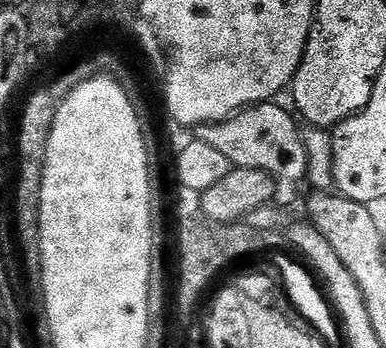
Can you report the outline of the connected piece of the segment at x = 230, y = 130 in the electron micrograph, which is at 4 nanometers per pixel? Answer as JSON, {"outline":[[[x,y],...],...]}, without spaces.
{"outline":[[[269,100],[240,110],[230,118],[224,118],[221,122],[210,122],[206,126],[197,126],[194,130],[195,141],[210,144],[217,152],[222,152],[226,160],[230,160],[233,168],[256,168],[271,176],[274,183],[274,198],[281,207],[286,208],[296,198],[296,189],[308,182],[308,161],[306,160],[306,148],[304,147],[304,135],[301,127],[296,127],[297,119],[287,114],[280,106],[275,106],[275,101]]]}

